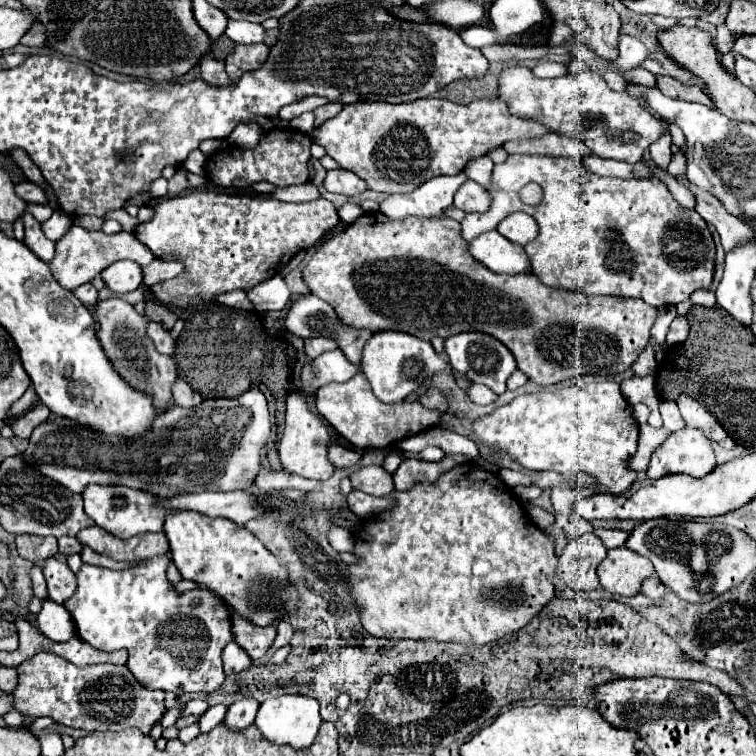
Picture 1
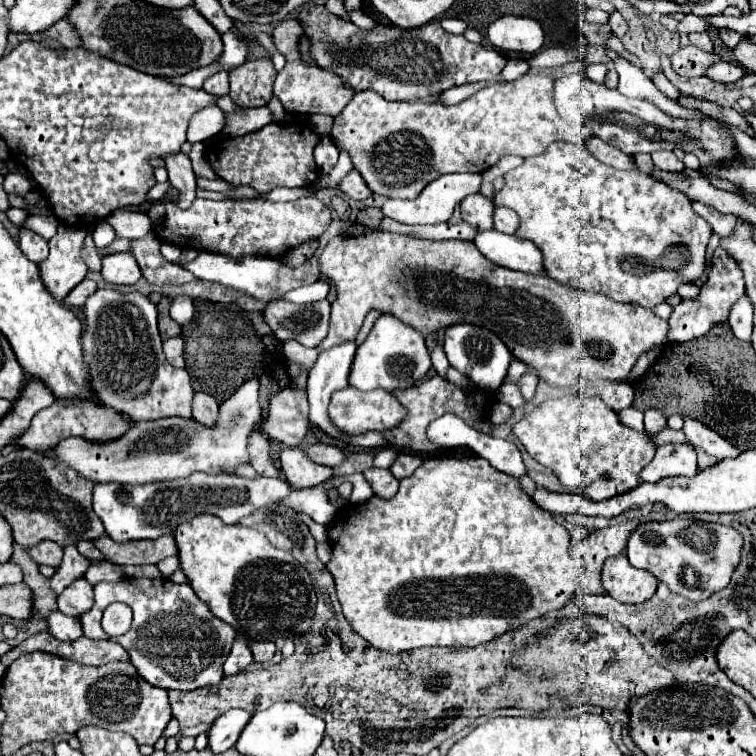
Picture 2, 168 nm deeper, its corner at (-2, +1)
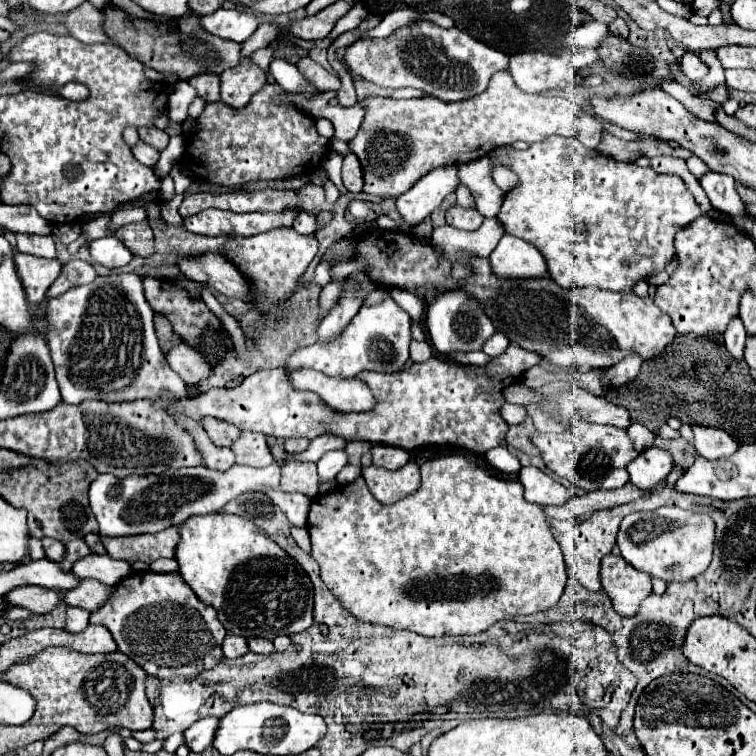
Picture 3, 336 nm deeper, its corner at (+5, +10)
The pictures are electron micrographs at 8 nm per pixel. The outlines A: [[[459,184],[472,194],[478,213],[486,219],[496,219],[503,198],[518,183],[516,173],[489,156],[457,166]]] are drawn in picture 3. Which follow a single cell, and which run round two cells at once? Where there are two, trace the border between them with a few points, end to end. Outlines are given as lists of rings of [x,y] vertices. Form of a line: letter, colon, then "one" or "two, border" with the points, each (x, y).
A: two, border (498, 163), (492, 170), (491, 175), (493, 182), (504, 193)

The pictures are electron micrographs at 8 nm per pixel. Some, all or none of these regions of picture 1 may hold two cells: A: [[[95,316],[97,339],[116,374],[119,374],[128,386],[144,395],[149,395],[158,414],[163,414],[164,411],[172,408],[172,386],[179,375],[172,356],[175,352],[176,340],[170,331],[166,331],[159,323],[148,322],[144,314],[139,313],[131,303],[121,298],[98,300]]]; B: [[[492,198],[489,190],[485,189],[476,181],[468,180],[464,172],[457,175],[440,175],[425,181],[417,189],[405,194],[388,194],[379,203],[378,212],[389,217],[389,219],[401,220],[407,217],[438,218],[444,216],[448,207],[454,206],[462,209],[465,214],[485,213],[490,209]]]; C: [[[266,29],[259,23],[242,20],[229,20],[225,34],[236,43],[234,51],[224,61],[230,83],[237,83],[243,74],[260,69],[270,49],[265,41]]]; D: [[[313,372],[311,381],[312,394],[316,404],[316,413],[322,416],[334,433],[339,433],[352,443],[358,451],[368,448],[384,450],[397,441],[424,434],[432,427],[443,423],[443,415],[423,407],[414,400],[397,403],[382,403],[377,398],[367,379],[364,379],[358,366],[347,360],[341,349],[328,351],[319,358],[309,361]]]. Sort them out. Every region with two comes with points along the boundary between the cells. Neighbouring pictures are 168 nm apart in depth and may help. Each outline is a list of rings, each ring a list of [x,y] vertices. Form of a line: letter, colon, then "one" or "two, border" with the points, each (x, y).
A: two, border (148, 322), (146, 334), (154, 344), (154, 347), (160, 353), (171, 356)
B: two, border (468, 180), (453, 195), (454, 205)
C: two, border (263, 42), (245, 45), (241, 43), (236, 44)
D: two, border (359, 372), (345, 382), (329, 382), (313, 395)

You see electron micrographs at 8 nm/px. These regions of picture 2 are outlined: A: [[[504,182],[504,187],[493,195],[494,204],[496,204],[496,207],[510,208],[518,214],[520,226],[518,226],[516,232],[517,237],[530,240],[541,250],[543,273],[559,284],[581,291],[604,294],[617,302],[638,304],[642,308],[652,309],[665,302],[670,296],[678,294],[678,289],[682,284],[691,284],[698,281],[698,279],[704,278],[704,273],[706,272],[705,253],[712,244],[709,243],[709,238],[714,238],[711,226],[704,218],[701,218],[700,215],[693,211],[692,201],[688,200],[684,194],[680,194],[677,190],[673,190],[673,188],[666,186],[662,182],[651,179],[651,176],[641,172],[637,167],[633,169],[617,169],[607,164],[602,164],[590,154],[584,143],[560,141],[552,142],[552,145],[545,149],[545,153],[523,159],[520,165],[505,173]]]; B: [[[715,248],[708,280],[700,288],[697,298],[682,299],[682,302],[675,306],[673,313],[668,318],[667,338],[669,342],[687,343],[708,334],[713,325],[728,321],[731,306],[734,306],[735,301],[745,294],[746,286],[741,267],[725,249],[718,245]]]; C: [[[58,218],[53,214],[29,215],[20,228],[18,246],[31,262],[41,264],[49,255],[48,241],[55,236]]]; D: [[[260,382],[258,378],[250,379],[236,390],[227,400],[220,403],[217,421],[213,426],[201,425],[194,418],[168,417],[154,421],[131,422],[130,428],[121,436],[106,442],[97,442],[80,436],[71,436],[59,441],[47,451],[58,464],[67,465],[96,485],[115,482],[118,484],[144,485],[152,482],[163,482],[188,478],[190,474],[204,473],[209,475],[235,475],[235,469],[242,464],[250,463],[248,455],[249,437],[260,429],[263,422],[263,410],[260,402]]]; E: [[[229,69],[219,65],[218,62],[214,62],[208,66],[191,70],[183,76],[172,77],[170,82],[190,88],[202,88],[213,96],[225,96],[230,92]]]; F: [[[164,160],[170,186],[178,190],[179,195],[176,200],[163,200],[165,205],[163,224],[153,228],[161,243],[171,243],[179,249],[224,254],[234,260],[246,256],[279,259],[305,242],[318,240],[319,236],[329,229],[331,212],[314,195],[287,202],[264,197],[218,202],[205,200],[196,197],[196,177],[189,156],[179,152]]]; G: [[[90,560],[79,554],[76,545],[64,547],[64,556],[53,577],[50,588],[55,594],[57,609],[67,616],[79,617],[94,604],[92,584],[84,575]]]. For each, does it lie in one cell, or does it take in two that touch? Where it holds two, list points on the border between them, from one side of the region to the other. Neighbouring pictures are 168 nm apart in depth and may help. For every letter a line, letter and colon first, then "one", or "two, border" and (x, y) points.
A: one
B: one
C: two, border (23, 227), (38, 233), (48, 240)
D: one
E: two, border (227, 71), (222, 68), (212, 73), (203, 82), (202, 87)
F: two, border (195, 196), (185, 208), (180, 207), (175, 202), (176, 200)
G: two, border (83, 577), (73, 580), (56, 597)

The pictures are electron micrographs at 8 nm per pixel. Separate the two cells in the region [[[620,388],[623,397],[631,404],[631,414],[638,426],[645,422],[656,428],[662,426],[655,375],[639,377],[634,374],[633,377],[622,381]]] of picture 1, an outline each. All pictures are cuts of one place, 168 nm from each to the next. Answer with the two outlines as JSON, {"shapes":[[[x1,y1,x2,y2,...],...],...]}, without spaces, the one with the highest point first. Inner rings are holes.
{"shapes":[[[635,374,625,379,620,384,621,393,630,404,644,403,649,408,648,425,659,428,662,426,662,418,659,415,660,397,655,387,655,375,639,377]],[[644,403,632,404,630,406,631,414,633,415,635,422,638,426,641,426,642,423,647,422,647,418,649,418,650,410,647,408,647,405]]]}

